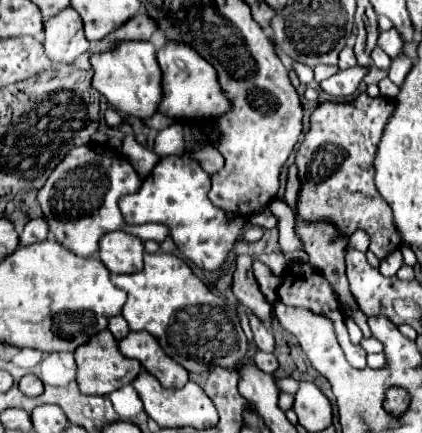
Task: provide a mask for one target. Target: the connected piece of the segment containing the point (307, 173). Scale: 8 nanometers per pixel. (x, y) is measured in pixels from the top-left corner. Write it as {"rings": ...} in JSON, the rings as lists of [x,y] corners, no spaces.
{"rings":[[[366,92],[350,102],[320,102],[312,110],[310,130],[296,152],[300,178],[296,200],[298,216],[308,222],[328,222],[340,236],[350,236],[358,228],[368,232],[370,250],[378,260],[402,248],[402,238],[394,226],[390,206],[382,200],[374,184],[374,156],[394,108],[392,98],[372,98]]]}

